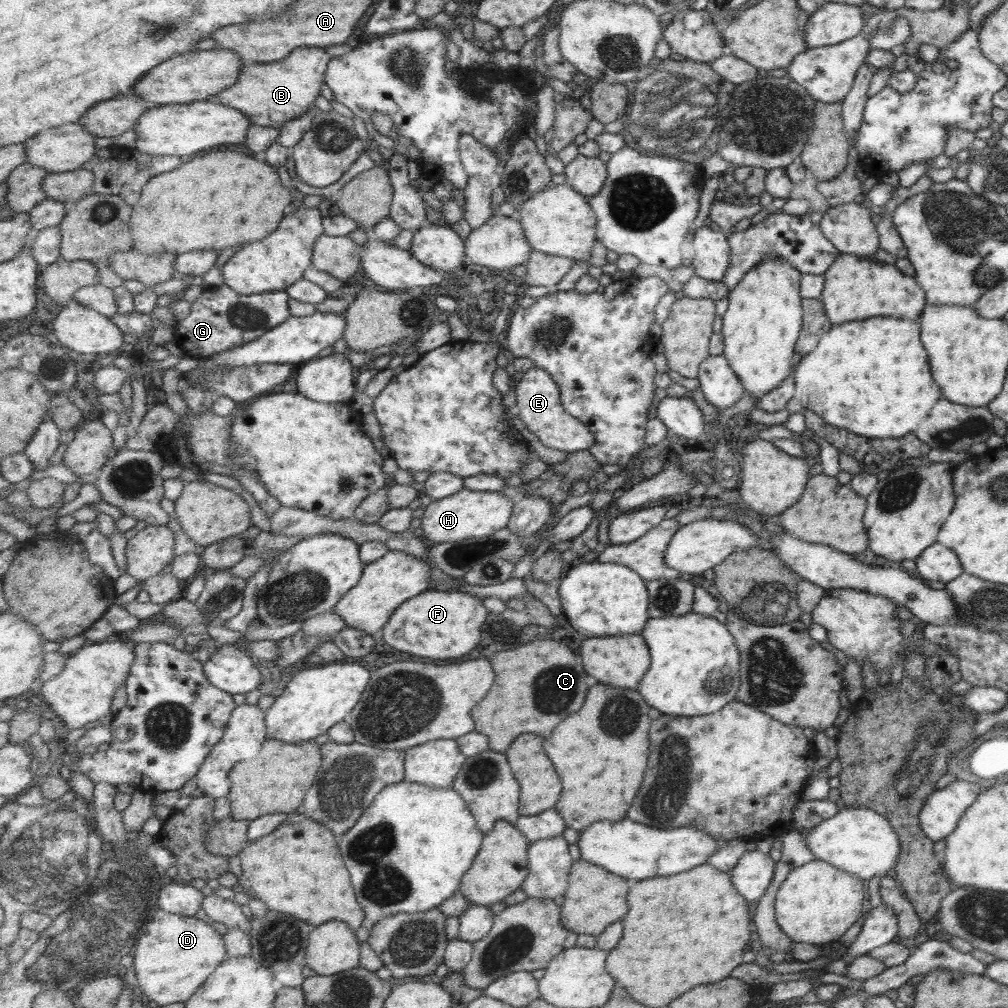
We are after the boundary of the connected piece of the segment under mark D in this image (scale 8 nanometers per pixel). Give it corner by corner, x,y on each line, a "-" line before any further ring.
158,903
149,914
149,919
140,936
140,946
137,946
135,957
135,970
142,988
150,1000
156,1001
159,1005
176,1004
176,1002
187,1003
199,988
210,980
212,974
228,961
229,951
225,936
220,934
216,928
208,922
194,916
174,914
164,910

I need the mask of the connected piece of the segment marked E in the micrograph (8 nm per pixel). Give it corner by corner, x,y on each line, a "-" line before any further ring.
534,366
525,373
520,382
514,384
513,390
517,392
518,415
525,422
527,428
534,432
546,446
575,453
578,451
589,451
597,443
598,438
592,432
591,427
585,425
584,422
576,418
576,415
570,414
566,410
560,385
548,370

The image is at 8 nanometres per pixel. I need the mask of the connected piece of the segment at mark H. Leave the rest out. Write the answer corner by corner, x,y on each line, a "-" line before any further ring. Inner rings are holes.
465,488
448,498
434,500
421,517
421,526
429,543
442,544
470,538
484,538
509,526
512,517
515,516
516,503
517,500
503,496
498,491
480,492

